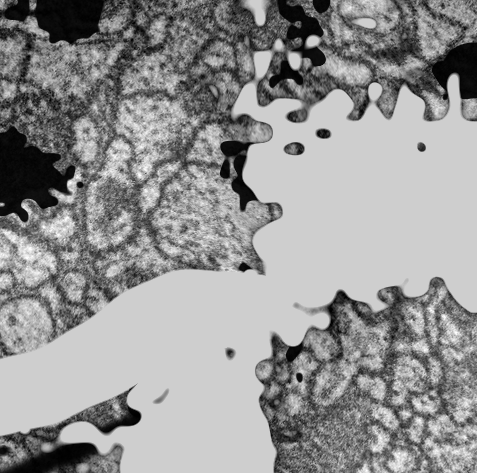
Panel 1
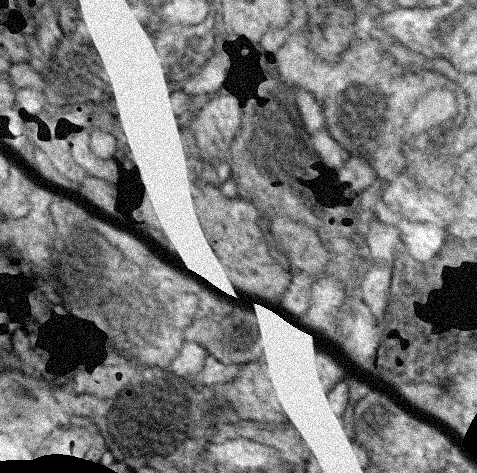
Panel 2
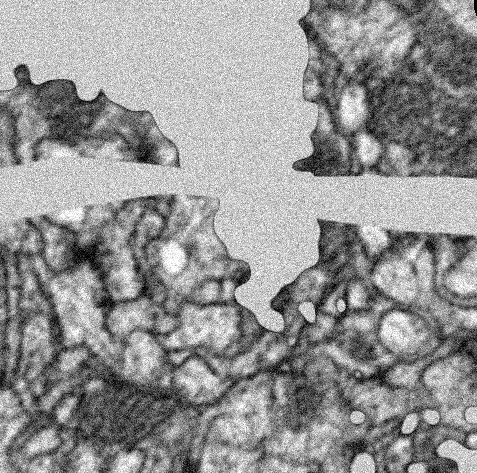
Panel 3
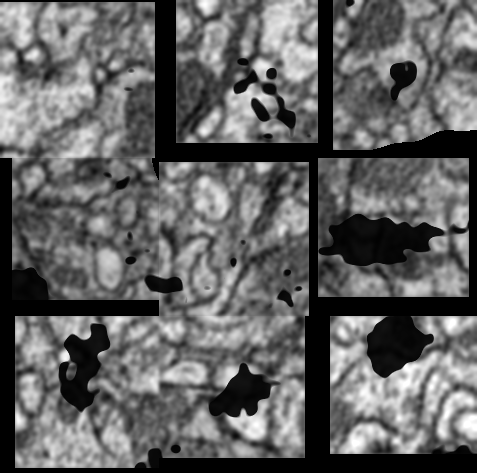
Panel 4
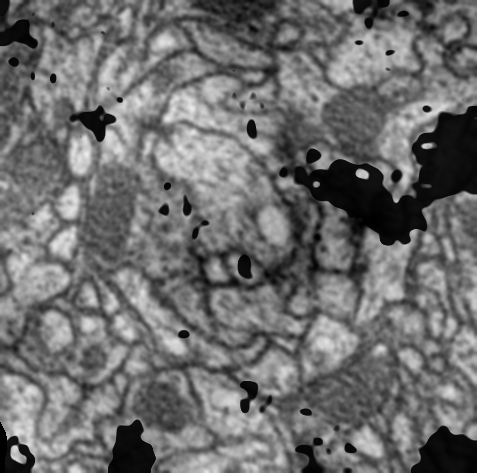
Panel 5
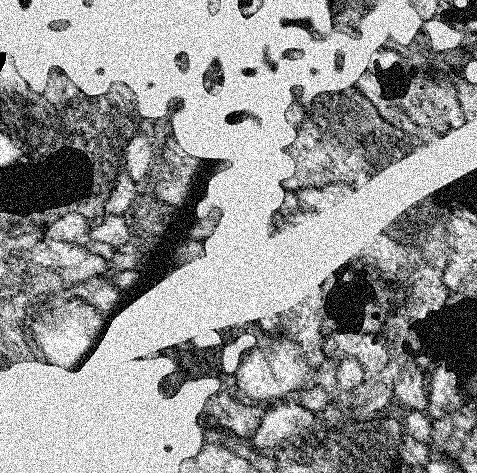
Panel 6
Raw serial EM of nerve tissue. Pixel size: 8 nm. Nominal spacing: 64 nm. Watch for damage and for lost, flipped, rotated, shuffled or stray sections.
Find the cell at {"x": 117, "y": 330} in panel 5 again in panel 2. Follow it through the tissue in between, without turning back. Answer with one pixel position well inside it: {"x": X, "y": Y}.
{"x": 312, "y": 116}

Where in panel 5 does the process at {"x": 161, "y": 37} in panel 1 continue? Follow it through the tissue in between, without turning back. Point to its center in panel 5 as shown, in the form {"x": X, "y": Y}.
{"x": 127, "y": 19}

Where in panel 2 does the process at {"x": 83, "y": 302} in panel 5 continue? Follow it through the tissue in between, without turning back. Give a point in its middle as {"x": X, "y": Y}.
{"x": 354, "y": 176}

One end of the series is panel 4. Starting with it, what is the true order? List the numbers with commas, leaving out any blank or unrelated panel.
4, 2, 6, 1, 3, 5

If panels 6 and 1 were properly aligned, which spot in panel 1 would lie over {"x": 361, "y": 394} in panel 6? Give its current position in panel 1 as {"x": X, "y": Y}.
{"x": 318, "y": 383}

